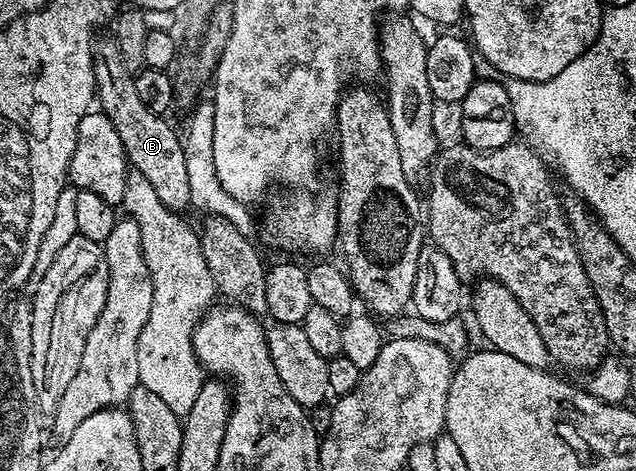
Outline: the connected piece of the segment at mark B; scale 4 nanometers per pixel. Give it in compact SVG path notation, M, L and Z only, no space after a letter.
M106 36L103 42L101 39L94 47L94 93L101 113L112 120L112 128L116 128L120 144L124 144L126 161L132 169L140 172L152 184L161 203L170 210L189 211L191 204L183 139L166 123L167 119L163 115L148 112L136 93L134 75L124 68L124 56L120 56L118 44L110 36Z

